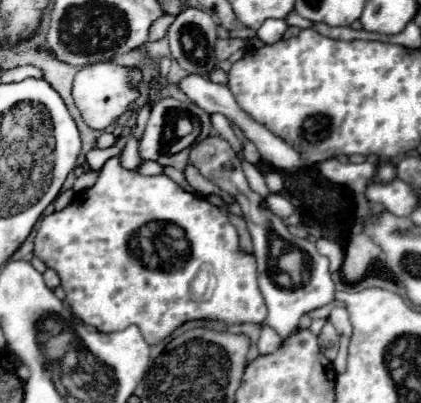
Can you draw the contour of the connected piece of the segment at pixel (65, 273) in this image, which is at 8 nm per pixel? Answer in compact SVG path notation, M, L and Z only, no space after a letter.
M113 156L103 164L103 168L99 172L99 180L95 182L93 188L75 194L73 202L67 208L63 208L61 212L53 212L41 220L37 236L35 236L33 254L37 258L41 258L47 264L47 268L53 268L59 274L63 290L65 290L65 300L69 302L73 314L81 322L97 328L99 332L117 332L117 330L123 330L123 328L135 324L141 328L141 334L145 336L145 340L149 344L157 344L163 338L167 338L175 328L179 328L183 322L189 322L189 320L207 318L207 320L223 320L227 324L239 324L239 322L259 324L265 320L265 314L267 314L263 296L261 296L259 286L257 286L257 270L255 270L253 256L243 254L239 250L239 236L237 236L237 230L227 220L227 214L219 206L211 204L207 198L203 198L195 192L187 192L183 186L179 186L177 182L173 182L165 174L141 176L139 172L125 170L119 162L119 156Z

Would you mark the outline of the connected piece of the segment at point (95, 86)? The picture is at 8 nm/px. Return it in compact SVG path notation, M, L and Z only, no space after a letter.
M97 62L91 66L85 66L77 72L73 82L73 98L77 108L81 110L85 122L93 130L105 130L109 124L115 124L121 114L127 112L129 104L137 98L137 90L131 88L131 84L141 82L141 72L135 68L123 68L113 62Z

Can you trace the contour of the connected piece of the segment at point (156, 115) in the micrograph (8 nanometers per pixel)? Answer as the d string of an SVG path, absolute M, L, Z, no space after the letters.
M161 98L153 104L143 138L139 140L139 156L143 160L153 160L161 166L175 166L183 170L185 164L189 162L191 148L209 136L209 128L211 128L211 116L205 110L201 110L195 102Z

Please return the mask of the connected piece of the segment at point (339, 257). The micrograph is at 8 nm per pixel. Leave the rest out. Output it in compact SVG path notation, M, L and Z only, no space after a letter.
M319 238L315 242L317 250L329 258L329 270L331 272L339 272L341 270L341 264L343 264L343 258L345 258L345 252L343 252L343 246L335 240L327 240L327 238Z

